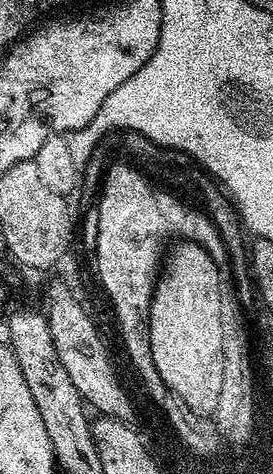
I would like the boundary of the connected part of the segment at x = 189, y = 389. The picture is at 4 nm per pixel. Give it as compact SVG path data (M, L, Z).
M180 241L172 247L164 272L158 275L152 289L152 304L148 310L148 332L152 363L157 366L168 391L179 392L195 407L214 401L220 380L220 344L224 342L224 309L226 300L220 292L220 271L212 260L213 252L196 241Z

